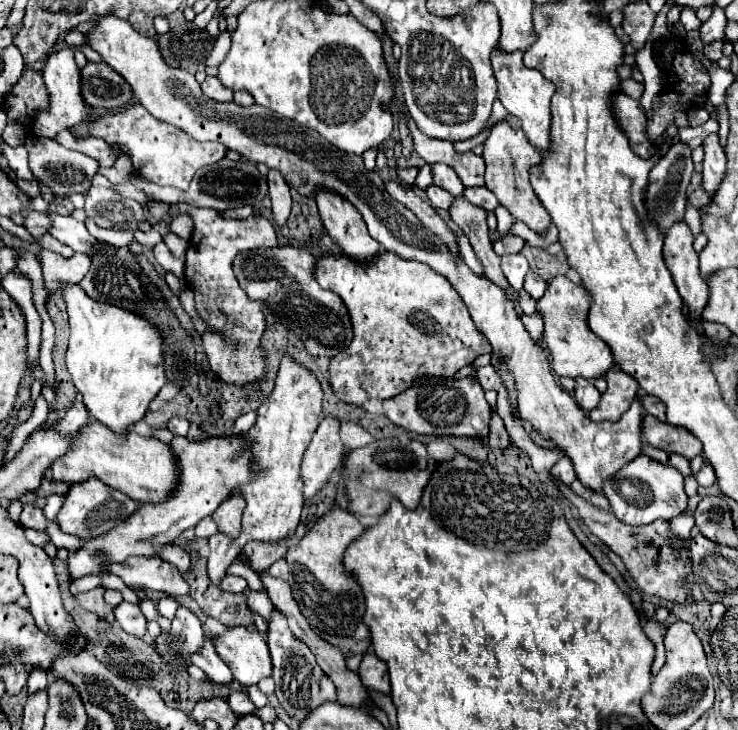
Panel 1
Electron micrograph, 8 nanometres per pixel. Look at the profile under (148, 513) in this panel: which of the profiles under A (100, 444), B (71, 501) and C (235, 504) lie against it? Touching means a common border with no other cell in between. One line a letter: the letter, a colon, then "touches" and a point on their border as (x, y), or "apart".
A: touches (176, 487)
B: touches (113, 526)
C: touches (224, 501)

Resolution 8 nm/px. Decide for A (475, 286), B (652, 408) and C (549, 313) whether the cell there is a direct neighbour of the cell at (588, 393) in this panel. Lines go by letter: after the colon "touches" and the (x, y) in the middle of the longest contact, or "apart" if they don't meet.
A: touches (578, 405)
B: apart
C: touches (584, 378)

